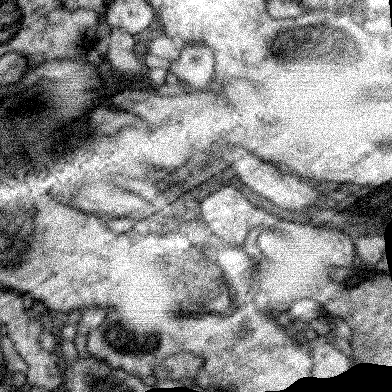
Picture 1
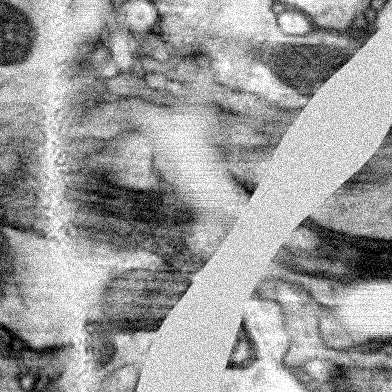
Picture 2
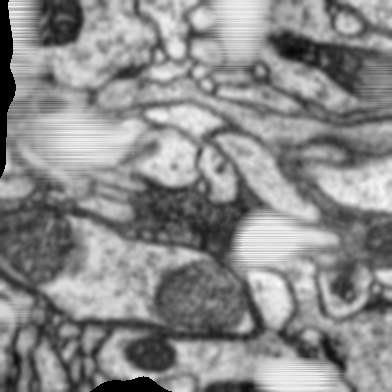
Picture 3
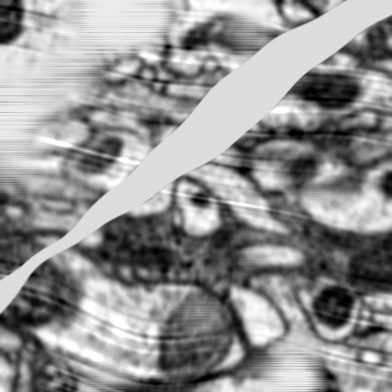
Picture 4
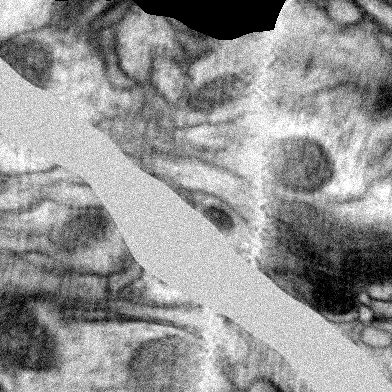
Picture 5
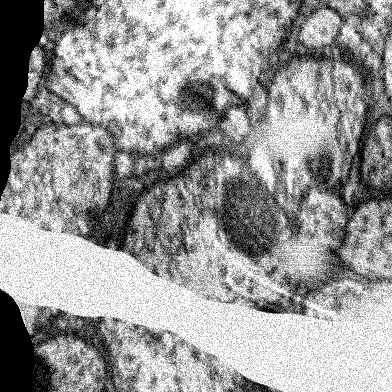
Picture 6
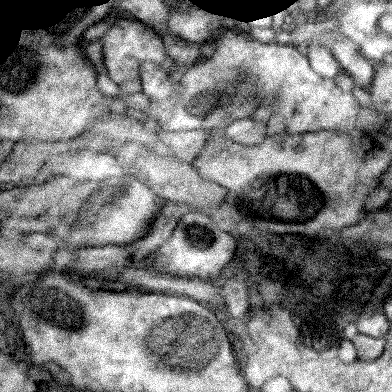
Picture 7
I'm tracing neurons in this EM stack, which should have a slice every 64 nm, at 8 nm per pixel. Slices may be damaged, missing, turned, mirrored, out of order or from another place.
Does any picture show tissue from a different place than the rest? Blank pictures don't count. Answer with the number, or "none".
6

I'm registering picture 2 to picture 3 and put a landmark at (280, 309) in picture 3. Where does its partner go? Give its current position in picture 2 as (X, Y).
(278, 339)

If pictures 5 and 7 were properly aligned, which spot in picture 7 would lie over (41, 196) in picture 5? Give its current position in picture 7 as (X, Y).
(60, 170)

